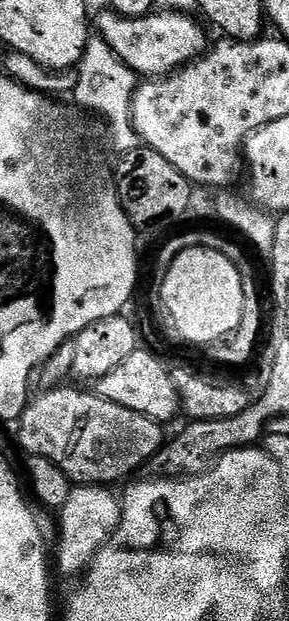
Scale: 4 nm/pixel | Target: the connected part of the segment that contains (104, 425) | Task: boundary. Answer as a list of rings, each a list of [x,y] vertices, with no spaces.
[[[61,386],[50,392],[35,395],[22,412],[22,419],[17,421],[18,440],[30,456],[43,456],[52,461],[75,485],[105,484],[113,485],[113,480],[122,480],[129,472],[134,472],[142,463],[149,461],[159,448],[163,447],[162,432],[159,421],[149,420],[136,410],[116,406],[93,391],[77,392],[69,386]]]

